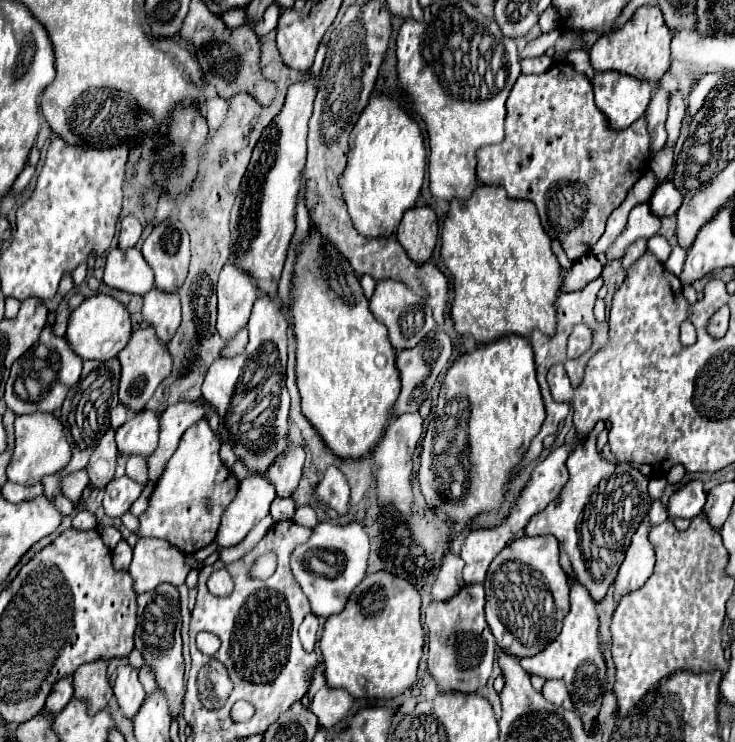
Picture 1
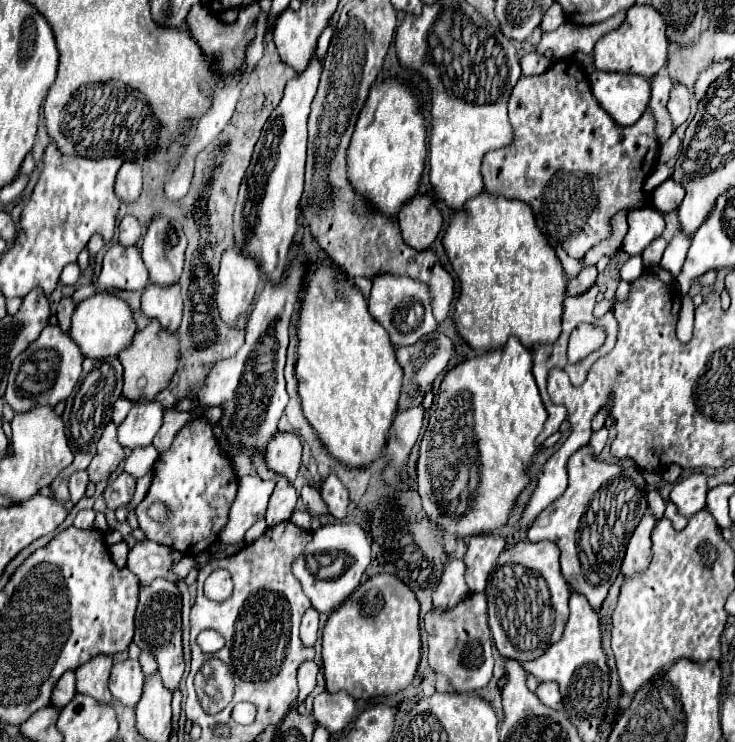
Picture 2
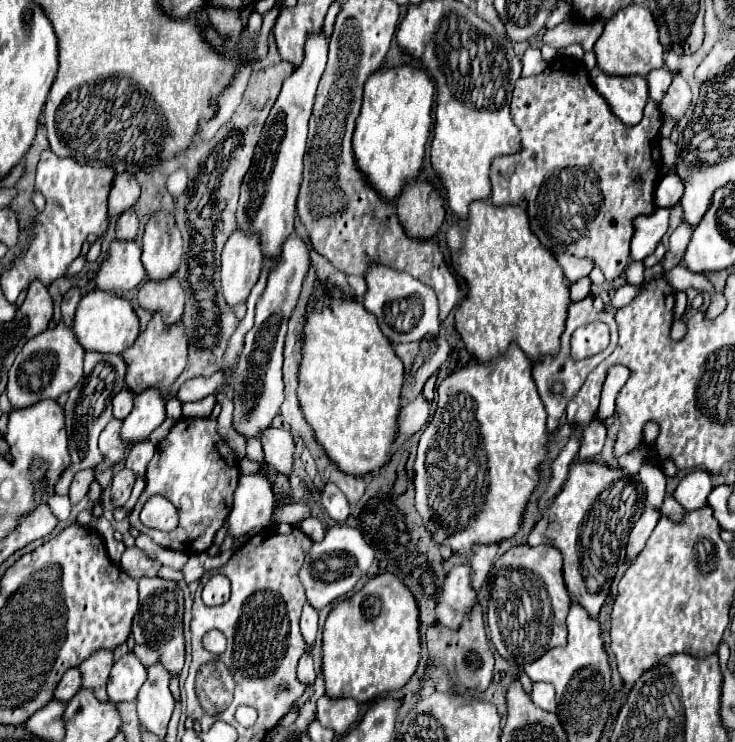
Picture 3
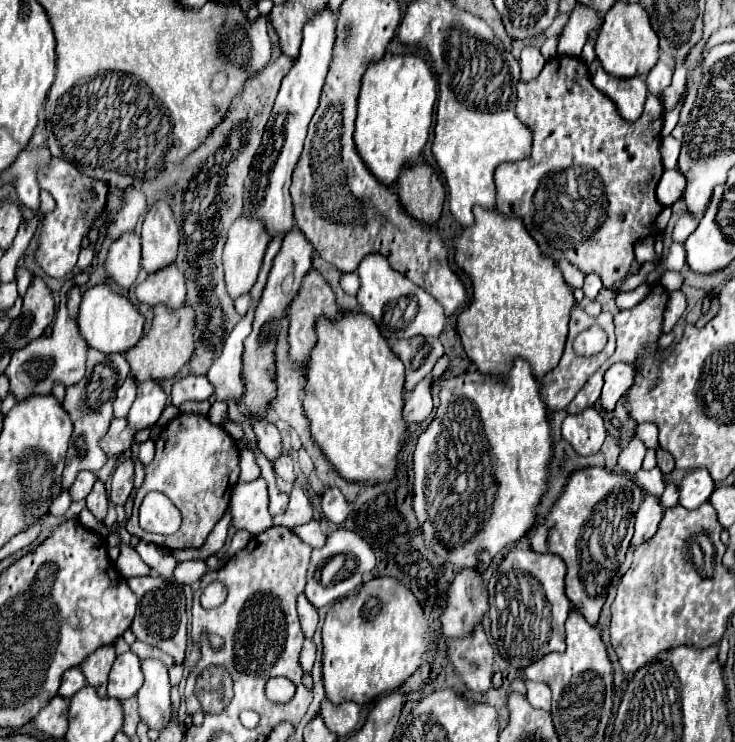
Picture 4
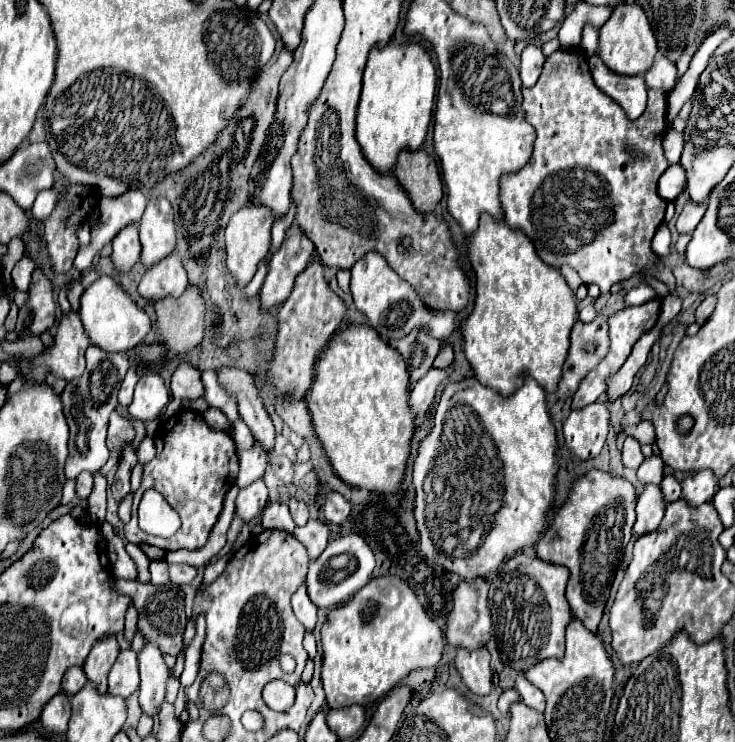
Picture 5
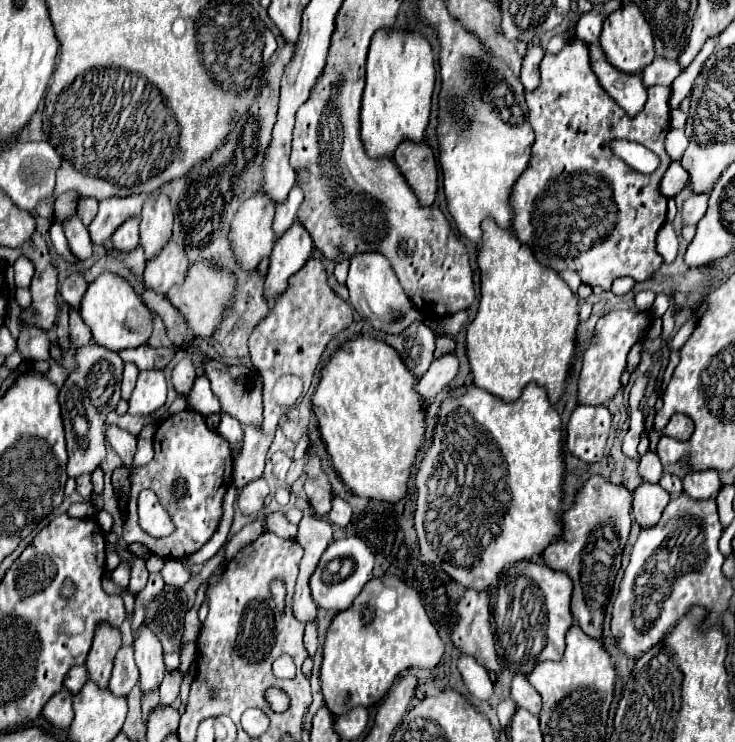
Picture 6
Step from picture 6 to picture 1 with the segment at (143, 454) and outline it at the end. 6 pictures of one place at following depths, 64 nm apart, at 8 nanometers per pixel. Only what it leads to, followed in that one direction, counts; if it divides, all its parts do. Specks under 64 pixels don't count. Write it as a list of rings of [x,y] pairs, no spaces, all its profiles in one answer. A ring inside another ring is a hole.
[[[132,456],[132,458],[128,460],[128,464],[126,464],[126,474],[128,474],[132,480],[136,480],[136,482],[146,484],[146,482],[148,482],[146,458],[142,458],[142,456]]]

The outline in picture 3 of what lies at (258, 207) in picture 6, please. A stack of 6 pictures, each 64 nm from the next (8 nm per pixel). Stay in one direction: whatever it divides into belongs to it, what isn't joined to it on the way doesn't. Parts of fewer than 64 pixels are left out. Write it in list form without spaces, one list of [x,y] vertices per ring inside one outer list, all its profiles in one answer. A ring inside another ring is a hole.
[[[236,232],[230,236],[222,250],[222,296],[224,302],[234,310],[238,304],[244,304],[250,296],[250,290],[260,278],[262,256],[260,244],[256,240],[248,240],[244,232]]]

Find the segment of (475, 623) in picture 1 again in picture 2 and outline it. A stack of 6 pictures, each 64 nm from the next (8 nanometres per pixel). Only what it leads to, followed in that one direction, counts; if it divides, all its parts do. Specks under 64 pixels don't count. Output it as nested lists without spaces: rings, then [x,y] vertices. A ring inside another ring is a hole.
[[[470,592],[452,610],[434,608],[426,614],[428,662],[436,674],[444,674],[456,692],[474,692],[484,688],[492,678],[494,640],[486,622],[486,594]]]

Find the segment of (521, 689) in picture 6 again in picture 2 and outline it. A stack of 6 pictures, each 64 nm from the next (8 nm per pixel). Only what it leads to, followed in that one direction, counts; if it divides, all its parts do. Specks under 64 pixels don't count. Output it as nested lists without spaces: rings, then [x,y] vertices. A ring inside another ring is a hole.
[[[542,682],[536,690],[536,694],[540,696],[540,700],[544,704],[548,704],[550,708],[556,708],[556,710],[564,710],[564,698],[560,694],[560,688],[556,682]]]

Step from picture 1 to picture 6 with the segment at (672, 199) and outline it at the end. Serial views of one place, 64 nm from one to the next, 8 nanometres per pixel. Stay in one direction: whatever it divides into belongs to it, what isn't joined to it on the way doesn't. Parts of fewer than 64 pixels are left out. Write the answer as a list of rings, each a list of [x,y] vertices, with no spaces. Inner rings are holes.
[[[672,162],[660,182],[660,192],[666,198],[674,198],[684,186],[688,184],[688,172],[682,168],[680,162]]]

